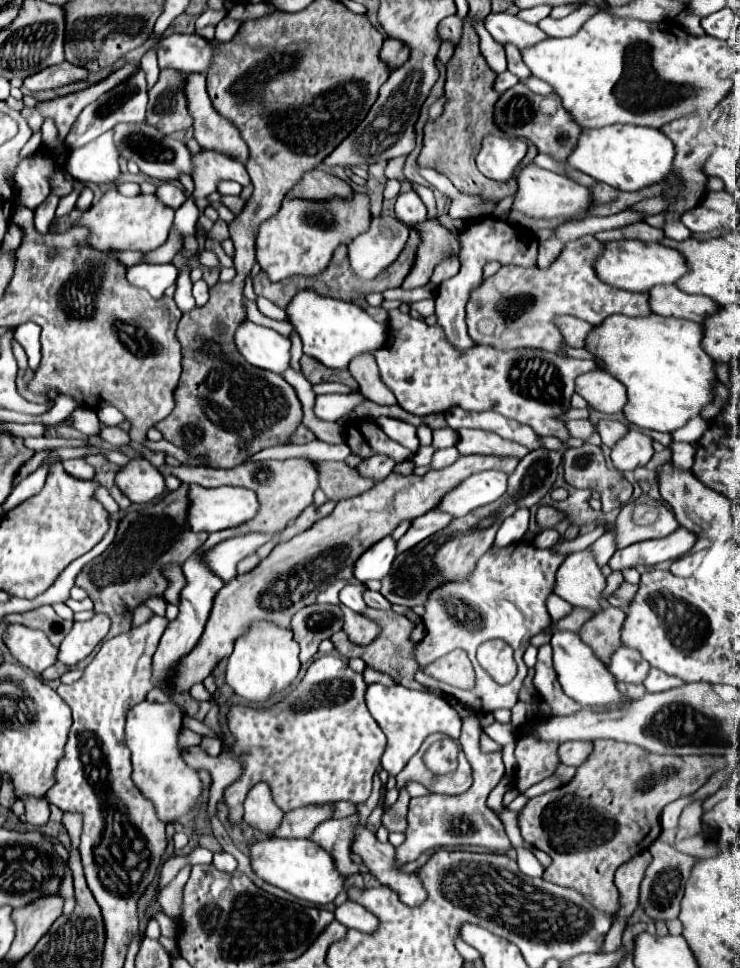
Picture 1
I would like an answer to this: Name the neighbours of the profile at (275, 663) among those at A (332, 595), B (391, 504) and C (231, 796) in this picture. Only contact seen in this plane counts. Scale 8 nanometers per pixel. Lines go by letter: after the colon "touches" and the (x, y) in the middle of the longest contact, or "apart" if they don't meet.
A: apart
B: touches (251, 627)
C: touches (256, 706)

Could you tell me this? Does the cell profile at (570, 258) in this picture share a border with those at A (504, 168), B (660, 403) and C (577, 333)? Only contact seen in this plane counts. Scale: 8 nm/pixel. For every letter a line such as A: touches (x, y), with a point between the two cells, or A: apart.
A: apart
B: touches (625, 315)
C: touches (576, 318)

